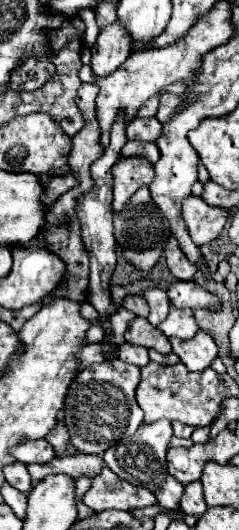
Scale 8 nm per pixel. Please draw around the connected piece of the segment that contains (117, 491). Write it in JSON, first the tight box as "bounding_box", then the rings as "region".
{"bounding_box":[83,468,157,510],"region":[[[103,468],[101,476],[95,476],[91,482],[89,492],[83,496],[83,502],[95,510],[135,510],[157,504],[157,498],[147,488],[137,488],[125,480],[121,480],[117,474],[113,474],[109,468]]]}

